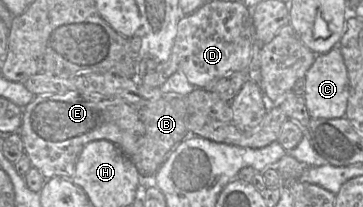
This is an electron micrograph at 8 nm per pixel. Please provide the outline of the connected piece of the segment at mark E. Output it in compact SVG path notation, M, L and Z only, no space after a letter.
M73 90L35 95L23 108L18 133L32 166L46 180L54 176L72 179L77 158L87 143L107 140L117 145L123 153L124 150L133 151L133 145L144 134L144 124L138 115L138 109L122 99Z

